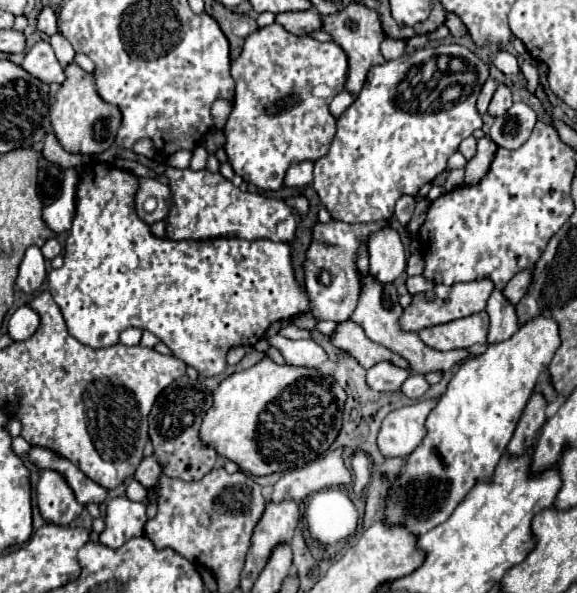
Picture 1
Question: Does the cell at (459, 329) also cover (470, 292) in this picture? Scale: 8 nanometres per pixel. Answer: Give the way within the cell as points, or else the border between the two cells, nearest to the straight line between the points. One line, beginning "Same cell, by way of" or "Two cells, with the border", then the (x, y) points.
Two cells, with the border (418, 332), (425, 327), (449, 323), (449, 321), (455, 321), (455, 319), (462, 319), (463, 317), (485, 311)

